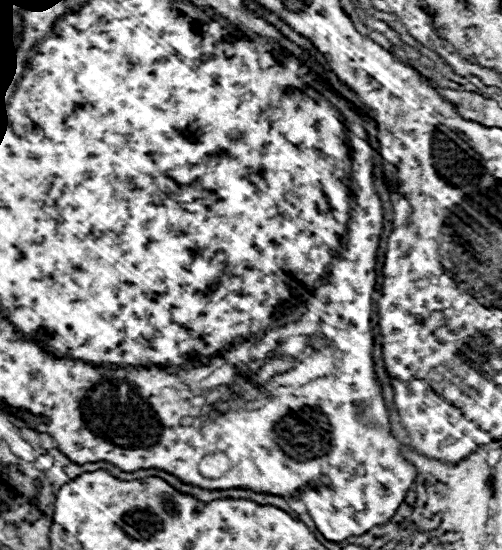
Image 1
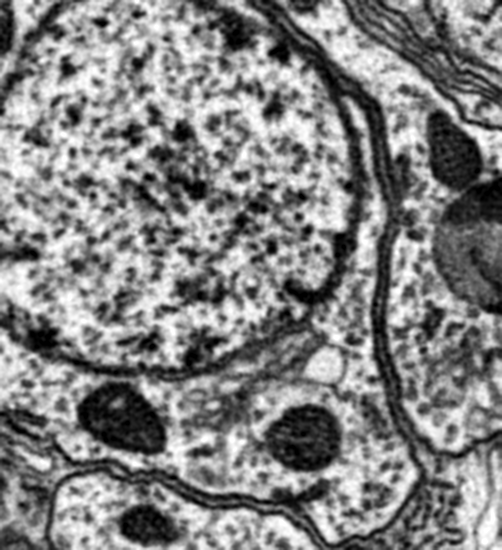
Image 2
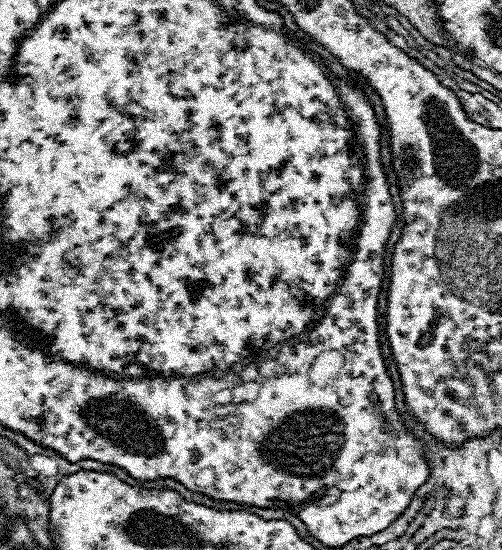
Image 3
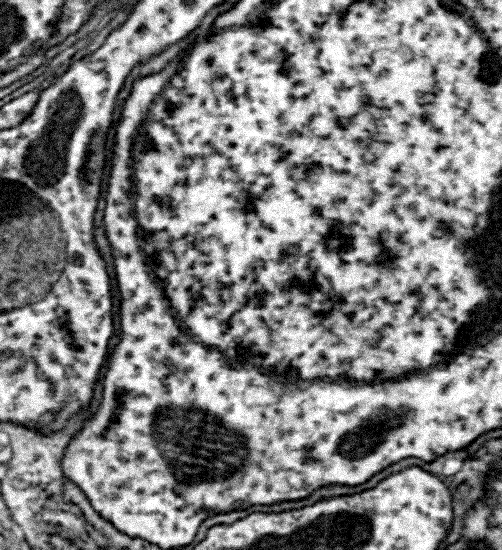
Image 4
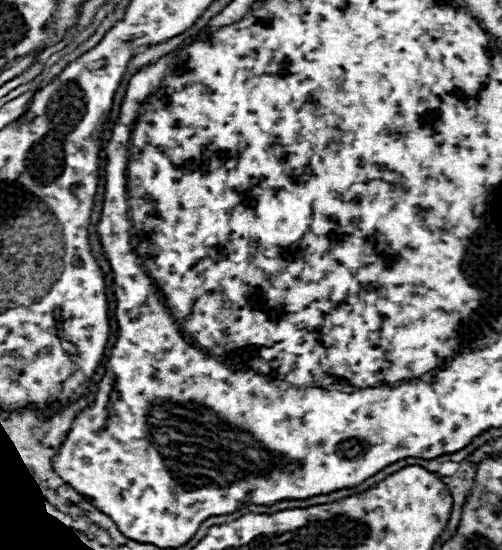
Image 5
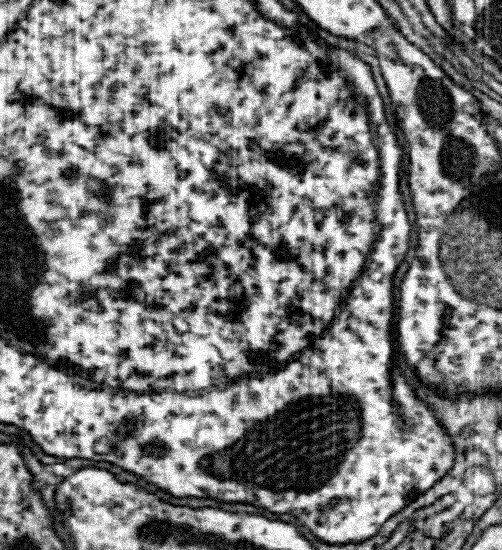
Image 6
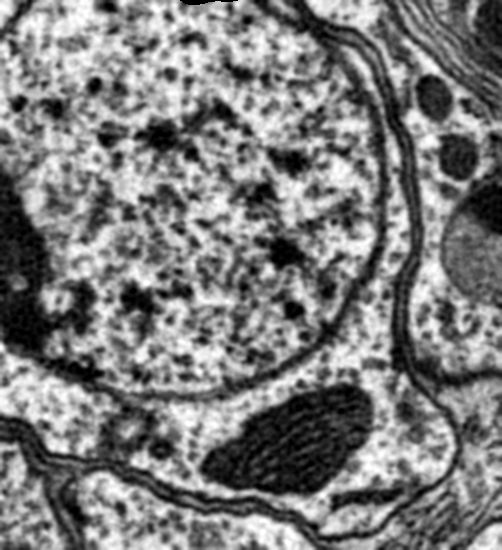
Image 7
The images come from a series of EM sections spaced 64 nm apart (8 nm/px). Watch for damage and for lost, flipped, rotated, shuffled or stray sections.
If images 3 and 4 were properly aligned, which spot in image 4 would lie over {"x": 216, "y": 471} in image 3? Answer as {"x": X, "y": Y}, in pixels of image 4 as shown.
{"x": 285, "y": 471}

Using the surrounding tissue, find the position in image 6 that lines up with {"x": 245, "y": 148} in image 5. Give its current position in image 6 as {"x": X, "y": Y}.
{"x": 256, "y": 148}

